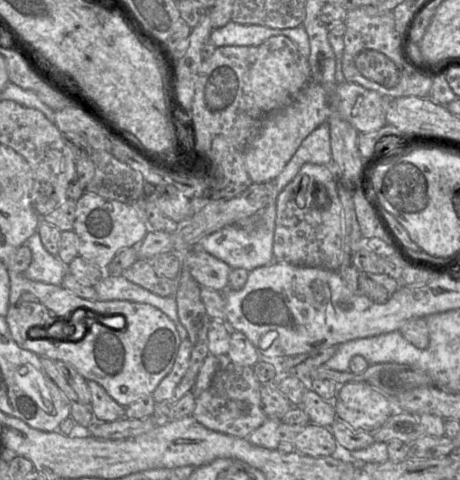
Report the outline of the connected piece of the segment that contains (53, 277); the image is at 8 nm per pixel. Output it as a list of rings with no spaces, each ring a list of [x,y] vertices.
[[[37,232],[25,244],[32,252],[32,261],[23,275],[32,281],[61,286],[67,273],[67,265],[45,249]]]

